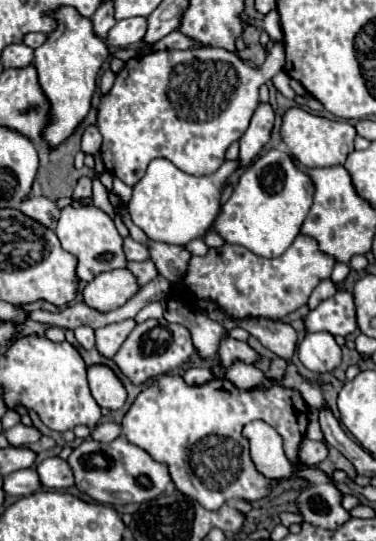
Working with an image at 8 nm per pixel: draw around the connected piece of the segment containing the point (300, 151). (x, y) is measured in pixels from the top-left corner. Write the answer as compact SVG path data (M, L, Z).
M291 107L283 115L281 135L289 151L305 165L305 167L331 167L343 165L349 153L353 151L353 139L357 135L355 127L347 121L333 121L313 113L303 111L301 107Z

